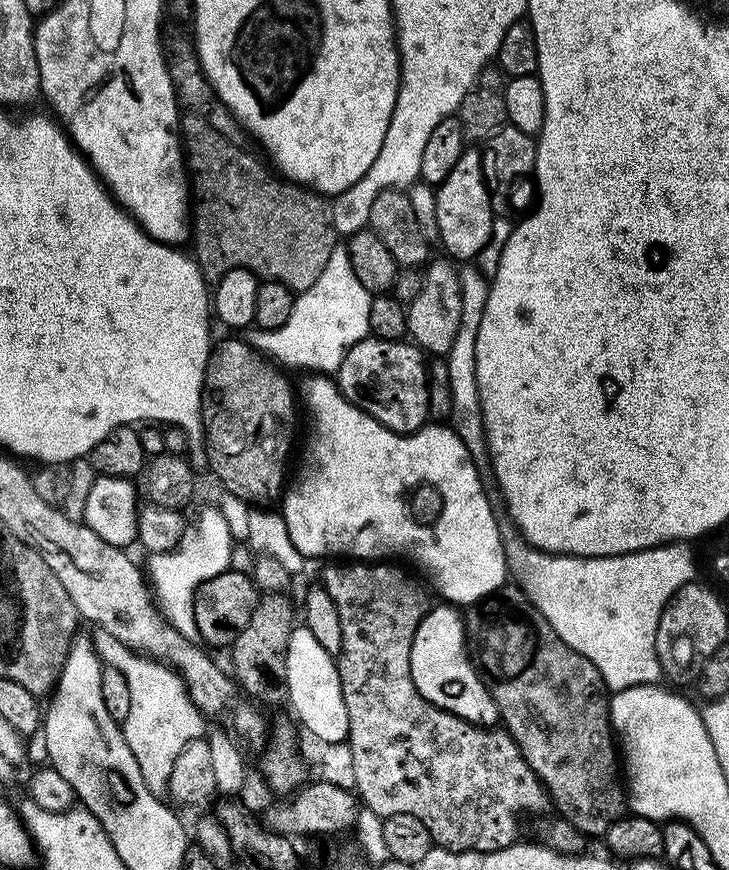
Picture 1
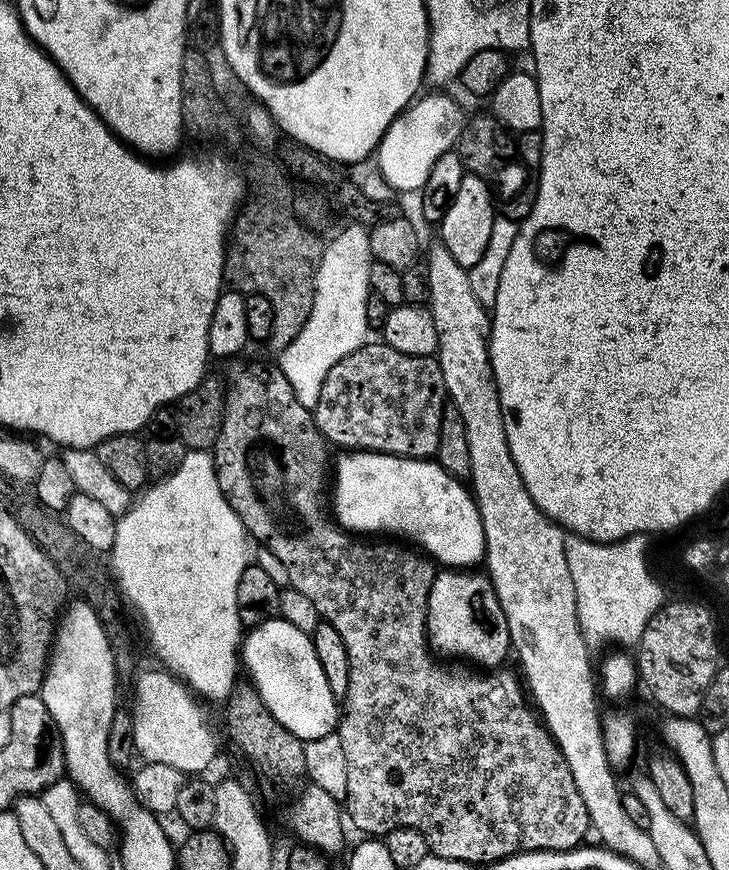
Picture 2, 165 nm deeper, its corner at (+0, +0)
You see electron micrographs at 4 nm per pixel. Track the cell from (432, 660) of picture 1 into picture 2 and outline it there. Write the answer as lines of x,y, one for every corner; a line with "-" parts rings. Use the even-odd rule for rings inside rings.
440,570
433,575
426,631
433,653
441,657
461,656
473,660
473,665
492,670
510,656
512,639
491,578
476,571
480,570

